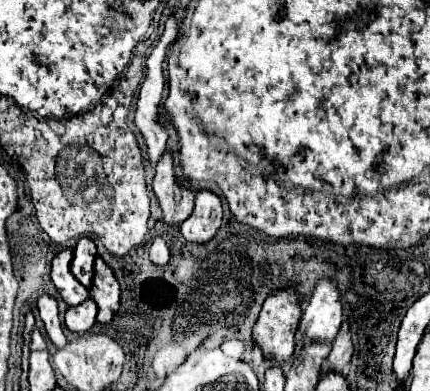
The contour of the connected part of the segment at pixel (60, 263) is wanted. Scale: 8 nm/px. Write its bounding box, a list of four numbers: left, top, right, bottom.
[51,249,89,307]

